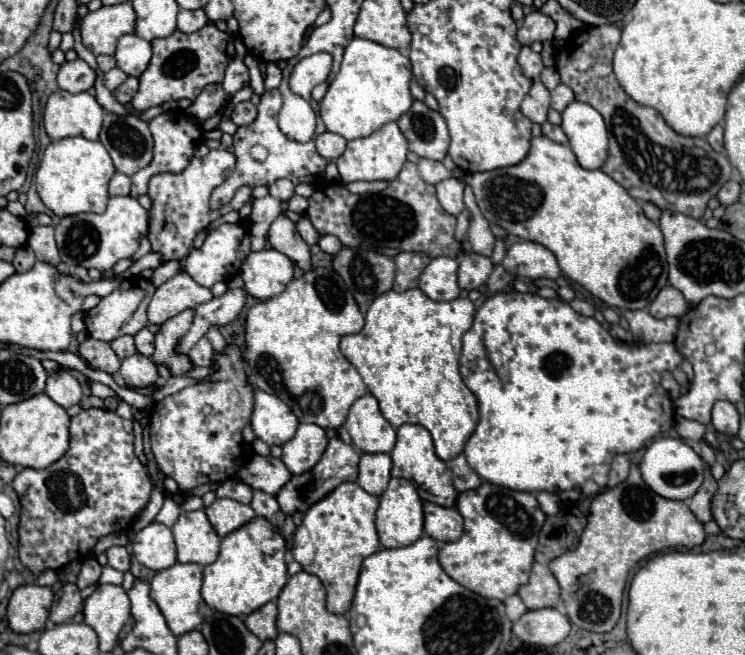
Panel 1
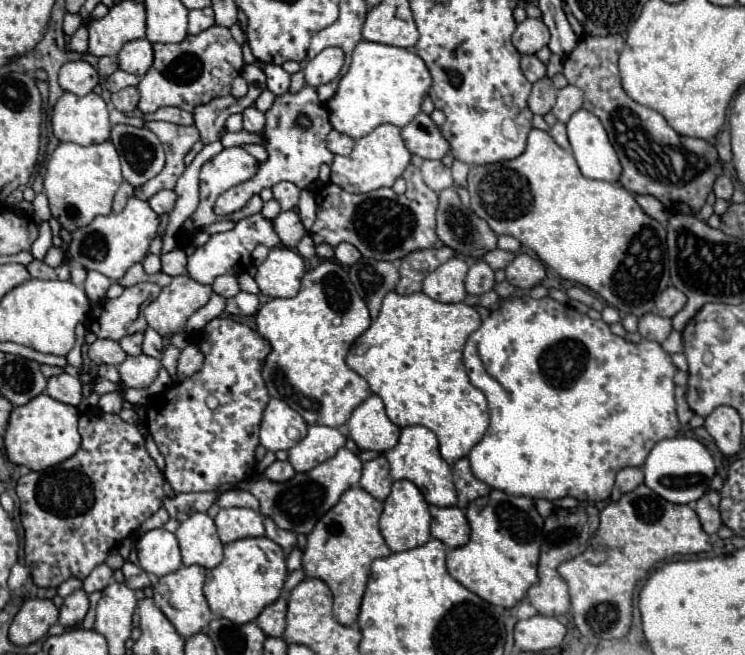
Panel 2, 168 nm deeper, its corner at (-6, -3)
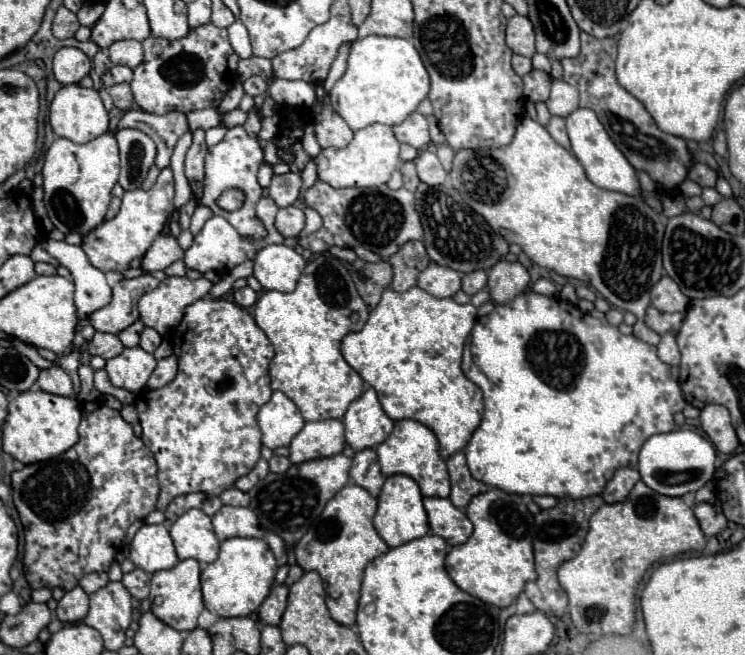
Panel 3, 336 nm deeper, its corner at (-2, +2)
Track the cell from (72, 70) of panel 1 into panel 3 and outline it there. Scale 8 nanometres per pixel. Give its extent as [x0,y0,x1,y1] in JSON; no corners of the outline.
[54,48,92,84]

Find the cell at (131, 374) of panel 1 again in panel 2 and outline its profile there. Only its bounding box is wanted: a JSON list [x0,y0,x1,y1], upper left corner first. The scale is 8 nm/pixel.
[120,355,160,389]

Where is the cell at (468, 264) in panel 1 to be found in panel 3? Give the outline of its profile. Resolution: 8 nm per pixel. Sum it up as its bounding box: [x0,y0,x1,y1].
[462,270,488,296]

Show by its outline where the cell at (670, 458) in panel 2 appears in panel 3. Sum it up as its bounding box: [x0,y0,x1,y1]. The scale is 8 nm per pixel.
[638,430,716,496]

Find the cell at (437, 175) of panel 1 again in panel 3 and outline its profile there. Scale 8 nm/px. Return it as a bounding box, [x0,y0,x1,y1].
[414,150,446,186]

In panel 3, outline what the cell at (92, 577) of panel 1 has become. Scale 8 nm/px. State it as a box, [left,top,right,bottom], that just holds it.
[80,572,108,594]

